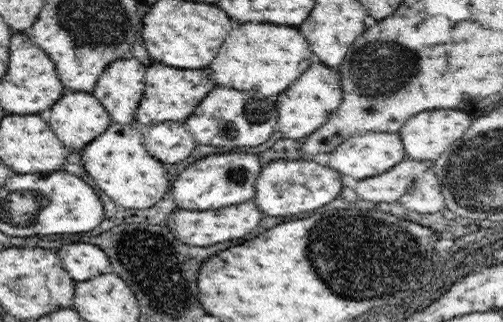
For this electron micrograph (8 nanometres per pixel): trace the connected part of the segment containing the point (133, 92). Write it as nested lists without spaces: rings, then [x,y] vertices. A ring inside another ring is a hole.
[[[118,59],[114,63],[110,63],[106,67],[106,71],[97,79],[96,85],[92,94],[96,96],[108,114],[110,114],[111,121],[116,123],[132,123],[136,119],[136,107],[138,101],[144,93],[144,73],[146,73],[146,65],[140,63],[138,59]]]

